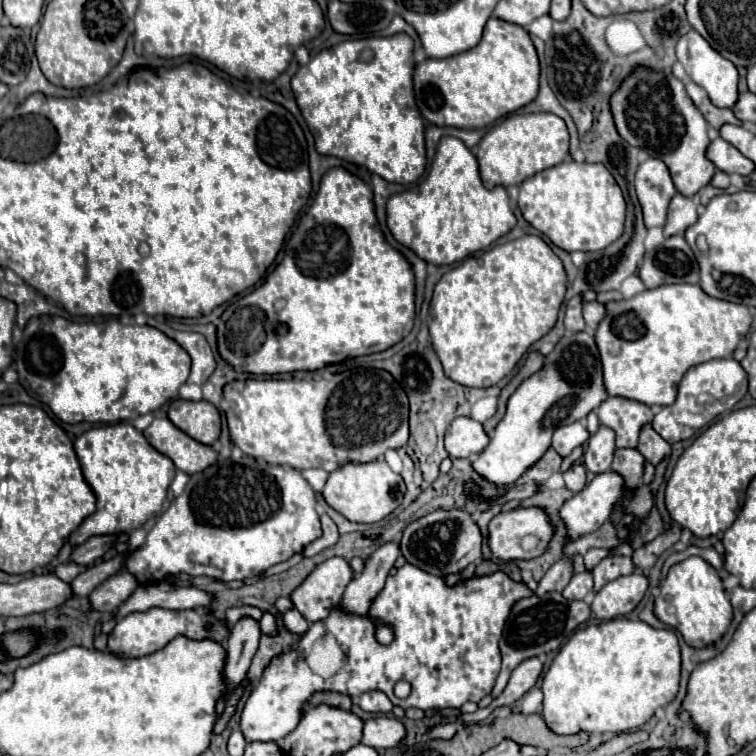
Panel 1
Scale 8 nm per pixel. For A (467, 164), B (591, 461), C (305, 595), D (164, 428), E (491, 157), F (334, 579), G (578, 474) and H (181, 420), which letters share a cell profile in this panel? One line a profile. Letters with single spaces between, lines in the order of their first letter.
A
B
C F
D
E
G
H

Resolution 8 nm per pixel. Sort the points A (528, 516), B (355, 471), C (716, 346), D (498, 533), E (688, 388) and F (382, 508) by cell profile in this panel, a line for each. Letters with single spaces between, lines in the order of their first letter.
A D
B F
C
E

